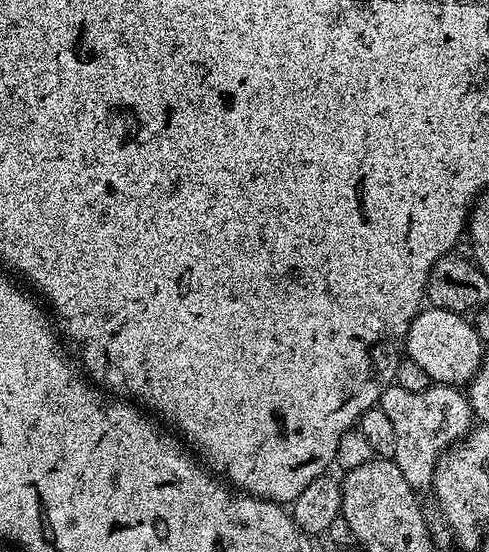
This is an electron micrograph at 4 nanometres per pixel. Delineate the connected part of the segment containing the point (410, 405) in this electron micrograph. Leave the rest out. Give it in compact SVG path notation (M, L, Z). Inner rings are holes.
M395 382L381 394L377 406L385 410L386 416L391 419L397 442L393 459L405 474L405 482L409 482L409 486L416 490L430 489L439 457L452 444L459 443L473 427L473 413L468 397L450 384L432 383L429 388L413 393L402 389Z

